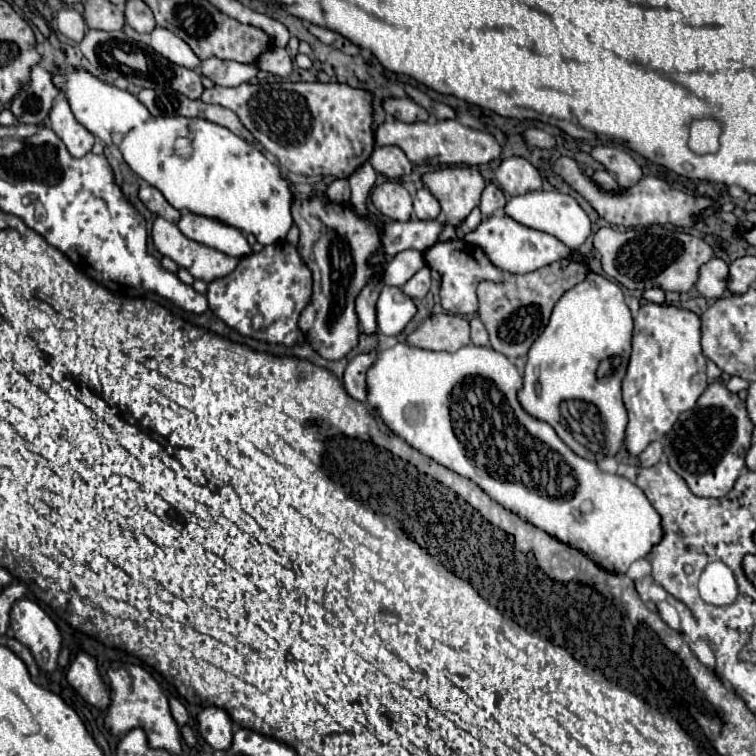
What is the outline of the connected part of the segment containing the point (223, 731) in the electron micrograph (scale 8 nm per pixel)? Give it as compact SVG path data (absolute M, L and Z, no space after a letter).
M204 707L198 713L198 731L212 749L228 749L232 745L232 721L220 707Z

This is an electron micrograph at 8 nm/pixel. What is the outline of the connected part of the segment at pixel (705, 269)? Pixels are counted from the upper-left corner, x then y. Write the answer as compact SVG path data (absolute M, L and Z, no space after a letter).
M714 257L700 267L696 289L706 299L718 299L726 291L726 279L728 279L728 265L722 259Z

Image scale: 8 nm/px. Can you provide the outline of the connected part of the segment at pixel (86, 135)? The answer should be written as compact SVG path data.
M62 99L52 107L50 125L52 125L52 131L64 141L70 155L84 157L92 149L94 135L76 121L68 105L68 99Z

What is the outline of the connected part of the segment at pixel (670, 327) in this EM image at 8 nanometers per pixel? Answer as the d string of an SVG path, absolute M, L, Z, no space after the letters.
M646 303L634 317L632 355L622 381L628 409L626 449L640 455L652 441L662 439L682 411L694 407L706 389L706 357L700 347L700 317L674 305Z

